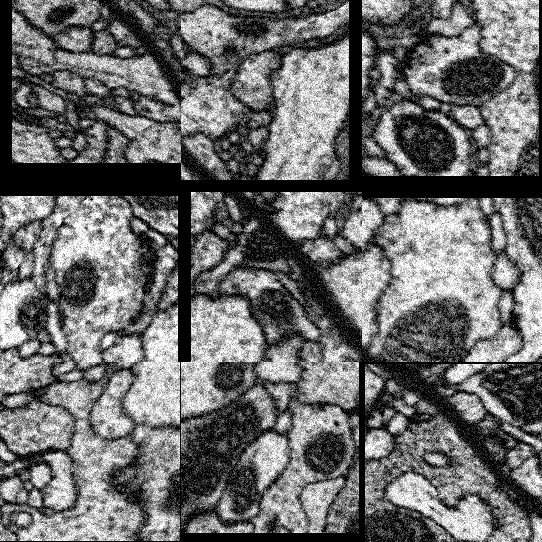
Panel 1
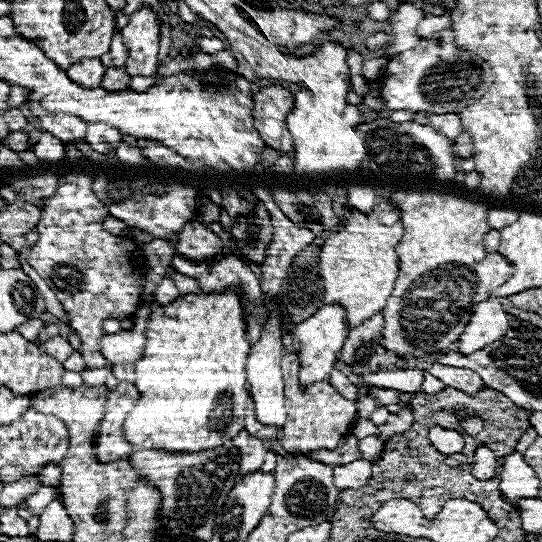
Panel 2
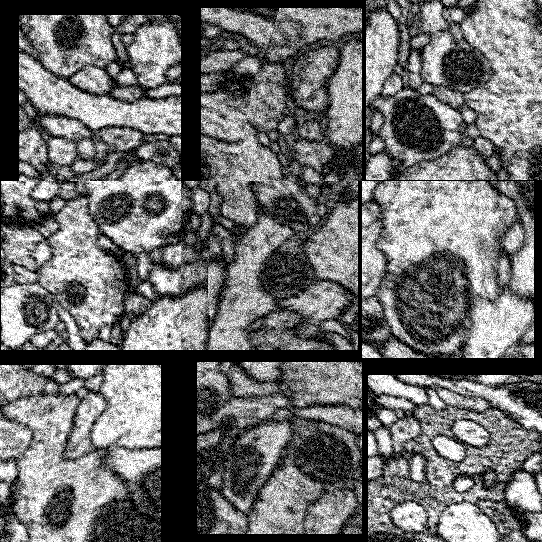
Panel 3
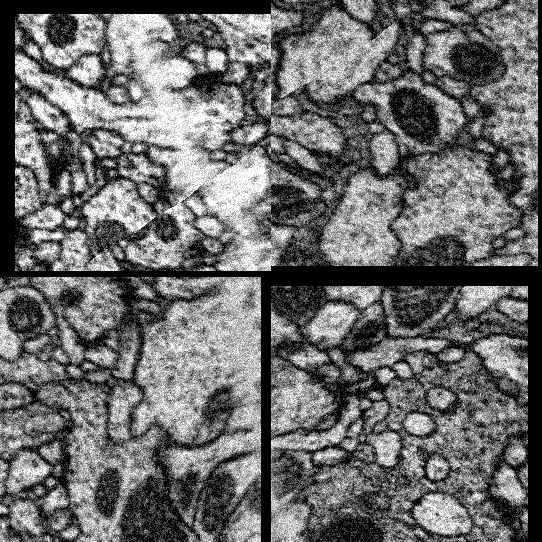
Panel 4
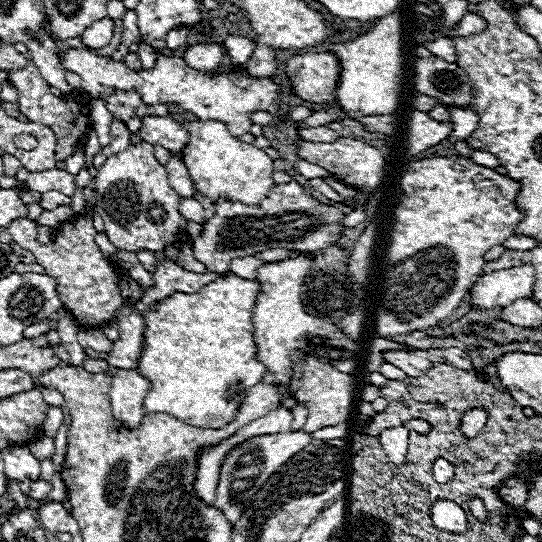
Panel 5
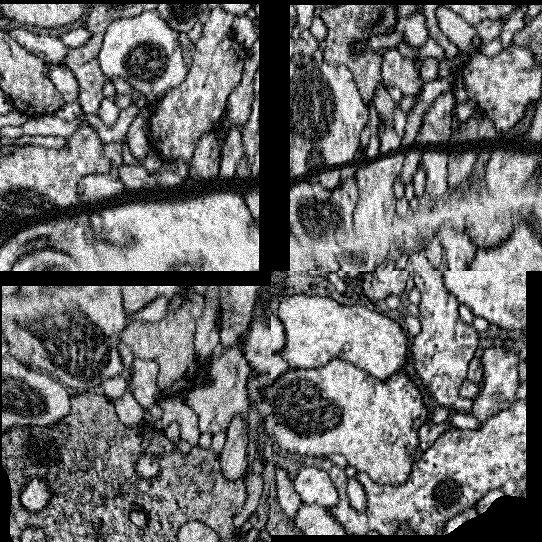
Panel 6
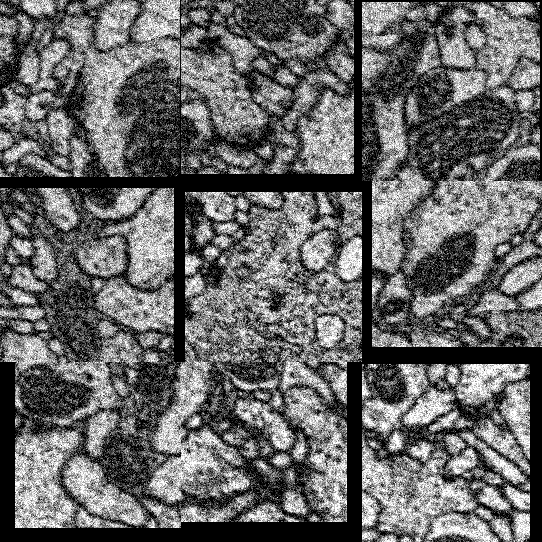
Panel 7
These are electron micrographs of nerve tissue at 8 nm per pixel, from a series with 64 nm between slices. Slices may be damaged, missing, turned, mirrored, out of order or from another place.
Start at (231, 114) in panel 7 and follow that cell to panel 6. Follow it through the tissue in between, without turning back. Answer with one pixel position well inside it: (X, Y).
(217, 67)

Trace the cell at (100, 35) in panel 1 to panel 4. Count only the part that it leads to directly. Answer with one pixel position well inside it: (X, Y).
(118, 94)

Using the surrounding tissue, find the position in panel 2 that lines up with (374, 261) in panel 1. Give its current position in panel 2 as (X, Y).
(386, 229)

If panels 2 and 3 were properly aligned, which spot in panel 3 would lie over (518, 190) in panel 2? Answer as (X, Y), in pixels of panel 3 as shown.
(524, 156)

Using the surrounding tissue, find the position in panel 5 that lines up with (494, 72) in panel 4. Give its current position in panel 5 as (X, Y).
(465, 92)

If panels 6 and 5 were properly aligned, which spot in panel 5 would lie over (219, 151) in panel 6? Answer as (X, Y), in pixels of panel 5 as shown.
(123, 269)

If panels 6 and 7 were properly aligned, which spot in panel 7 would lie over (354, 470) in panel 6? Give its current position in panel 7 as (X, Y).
(517, 237)

